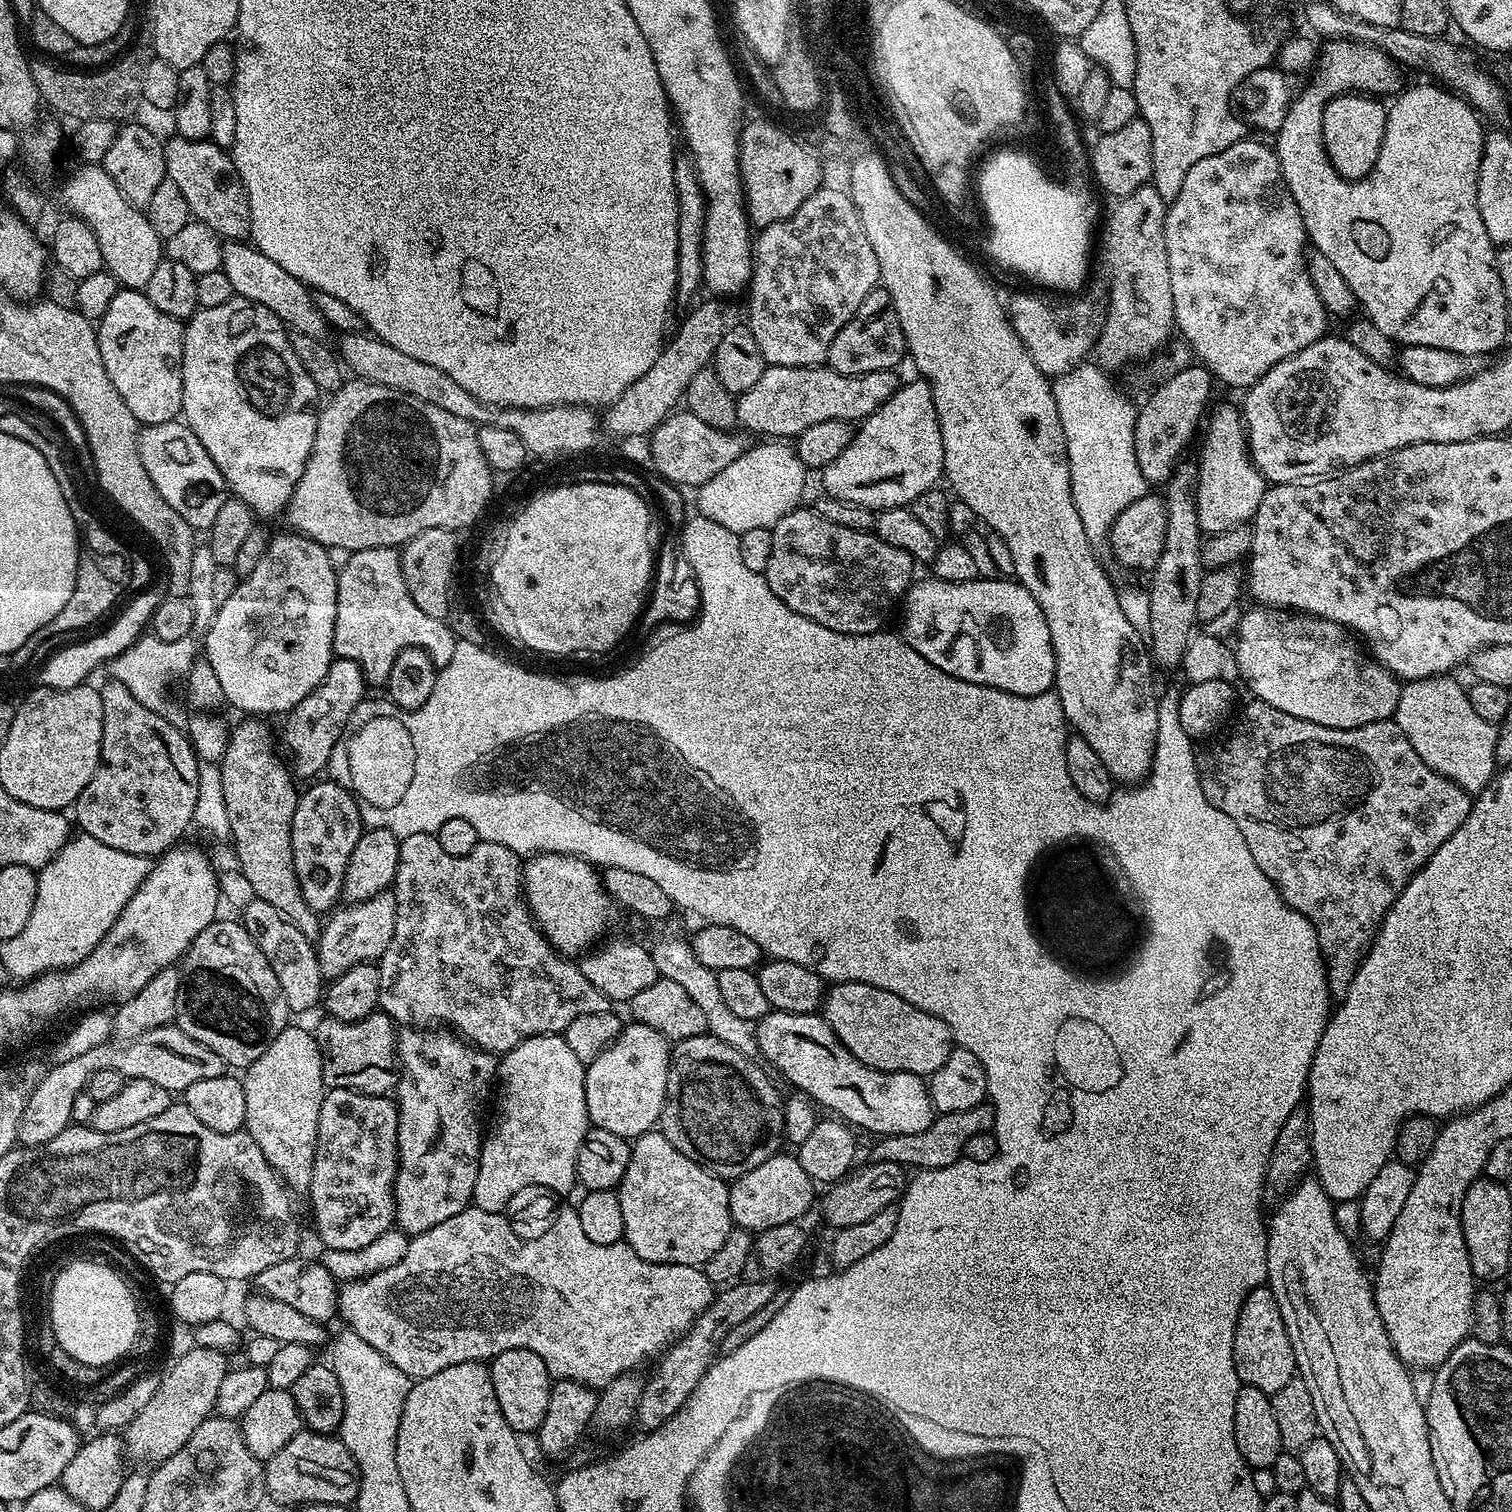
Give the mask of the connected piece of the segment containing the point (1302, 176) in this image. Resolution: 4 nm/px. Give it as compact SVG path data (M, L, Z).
M1416 84L1413 88L1408 89L1405 87L1392 100L1397 99L1388 108L1386 134L1382 138L1382 150L1378 154L1378 162L1370 170L1370 174L1363 176L1360 180L1342 180L1334 170L1334 166L1328 161L1322 138L1324 111L1316 108L1316 104L1320 104L1320 96L1297 95L1293 99L1279 132L1275 133L1274 151L1280 163L1286 186L1290 190L1290 194L1294 194L1294 202L1298 202L1298 210L1304 219L1304 231L1311 247L1315 251L1326 254L1326 258L1330 258L1330 262L1334 262L1338 274L1342 274L1342 278L1346 278L1357 301L1362 308L1368 311L1365 312L1367 319L1371 320L1374 326L1378 326L1378 330L1382 330L1382 334L1386 334L1400 346L1405 344L1438 346L1442 350L1454 350L1463 356L1484 356L1489 354L1488 352L1494 351L1503 342L1504 335L1508 332L1508 316L1510 316L1510 309L1504 304L1500 265L1496 262L1498 248L1492 243L1490 234L1486 234L1482 214L1478 214L1478 186L1476 183L1482 162L1482 146L1486 128L1480 125L1481 117L1477 115L1467 100L1443 86L1432 84Z

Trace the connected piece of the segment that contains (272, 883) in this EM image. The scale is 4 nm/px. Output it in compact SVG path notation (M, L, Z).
M244 718L240 725L231 729L224 757L218 762L218 774L222 778L222 796L226 798L226 814L230 817L230 844L236 847L236 860L240 863L240 872L246 883L252 887L251 895L262 902L270 902L307 940L320 939L322 920L313 912L303 897L299 882L296 880L294 858L291 850L291 822L294 818L298 789L292 785L293 773L285 757L276 753L276 744L272 741L272 732L260 718Z

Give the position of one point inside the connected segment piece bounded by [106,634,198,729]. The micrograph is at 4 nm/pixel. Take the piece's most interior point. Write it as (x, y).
(148, 667)

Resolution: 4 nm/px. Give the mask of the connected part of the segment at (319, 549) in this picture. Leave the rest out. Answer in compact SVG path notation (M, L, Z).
M288 530L285 536L276 536L273 540L271 537L267 541L258 566L254 566L251 574L243 577L237 583L236 588L230 594L230 598L219 601L216 616L207 625L209 628L208 633L204 636L204 644L202 640L203 659L207 660L213 667L214 674L218 674L218 682L222 682L222 694L226 694L228 704L231 707L241 708L244 714L264 714L260 712L287 714L291 712L294 706L298 706L298 702L302 702L302 698L306 698L306 694L310 694L310 690L314 690L314 686L318 686L318 682L322 682L322 678L326 676L326 670L332 665L334 659L332 639L334 638L334 622L336 621L337 575L337 569L330 566L328 549L319 544L317 540L311 540L309 536L301 536L295 531Z

